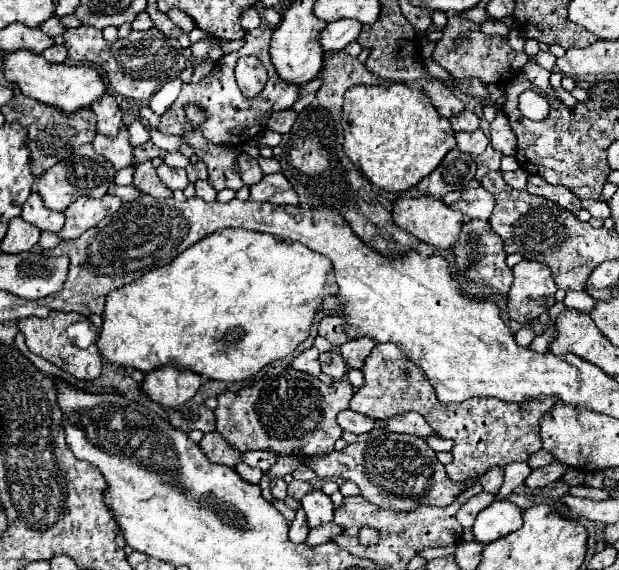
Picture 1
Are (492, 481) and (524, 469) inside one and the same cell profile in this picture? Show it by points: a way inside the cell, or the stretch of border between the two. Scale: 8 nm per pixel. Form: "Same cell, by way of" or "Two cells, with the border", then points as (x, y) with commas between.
Two cells, with the border (495, 494), (498, 494), (500, 492), (500, 489), (503, 488), (503, 482), (505, 479), (503, 468)

